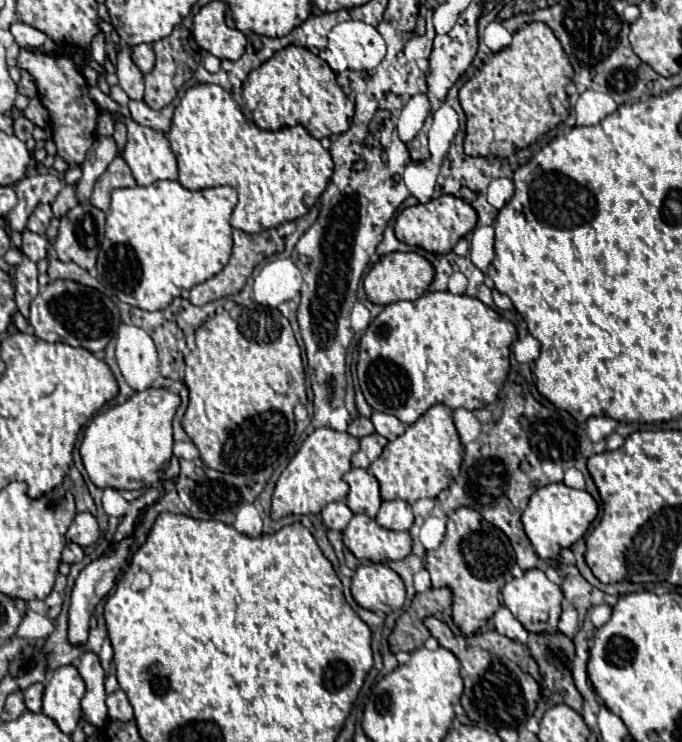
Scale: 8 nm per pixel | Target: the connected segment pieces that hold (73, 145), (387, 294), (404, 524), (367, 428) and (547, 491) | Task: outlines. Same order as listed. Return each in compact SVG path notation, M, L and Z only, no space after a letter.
M20 49L16 65L18 69L28 71L38 87L38 97L50 113L50 129L52 129L52 139L58 147L58 155L70 167L82 165L86 151L94 143L94 131L98 119L98 107L88 95L88 85L84 75L76 69L74 61L64 55L46 55L28 49Z
M396 251L396 253L384 255L370 269L370 273L364 279L364 289L366 289L366 295L368 295L368 299L372 303L388 305L388 303L402 301L402 299L414 301L414 299L422 297L428 291L432 279L434 279L434 267L432 267L432 263L426 257L422 257L422 255L414 253L414 251L406 251L406 253Z
M382 501L382 507L376 515L376 521L384 529L394 529L394 531L408 531L414 523L412 507L406 501Z
M356 417L350 427L348 427L348 433L354 435L354 437L366 437L366 435L372 435L374 433L374 425L368 417Z
M552 483L552 485L540 487L530 497L530 503L522 515L522 523L524 523L526 535L532 541L538 557L556 561L562 549L568 549L588 531L596 515L598 515L598 503L588 491L570 489L564 483Z

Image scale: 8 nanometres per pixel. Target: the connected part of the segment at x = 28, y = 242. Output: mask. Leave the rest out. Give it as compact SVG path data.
M28 229L22 231L22 253L32 259L34 263L44 259L48 255L48 249L50 249L50 243L44 235L38 235L38 233L32 233Z

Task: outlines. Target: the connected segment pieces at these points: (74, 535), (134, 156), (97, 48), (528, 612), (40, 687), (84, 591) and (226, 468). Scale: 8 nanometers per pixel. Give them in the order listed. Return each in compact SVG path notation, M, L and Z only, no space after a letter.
M76 513L66 539L80 545L80 547L88 547L92 545L96 539L100 537L100 529L98 529L98 521L94 515L90 513Z
M119 114L128 127L128 143L124 147L124 161L132 169L138 185L152 185L162 179L176 179L176 155L170 149L170 141L164 133L136 125Z
M100 33L100 37L96 37L96 41L92 41L92 59L104 67L106 61L106 49L104 49L104 33Z
M530 569L524 571L520 579L512 579L502 587L502 599L504 605L514 613L514 617L532 633L552 633L552 629L558 629L558 619L562 613L562 589L552 583L542 569Z
M44 683L30 685L24 691L24 703L26 703L26 707L30 711L34 711L34 713L40 713L42 711L42 693L44 693Z
M130 533L128 537L124 537L120 543L114 543L110 545L96 561L92 561L90 565L86 565L76 583L74 583L74 589L72 589L72 597L70 597L70 629L68 629L68 635L70 635L70 641L74 645L84 645L86 643L86 637L88 637L88 621L90 621L90 615L94 613L94 607L108 595L108 591L114 587L116 583L116 575L122 571L122 567L126 565L126 559L128 559L128 553L130 553L130 547L134 543L134 535Z
M234 305L202 323L196 329L196 347L186 357L184 383L190 389L190 403L182 419L182 427L198 447L202 461L210 469L240 475L252 475L272 465L272 459L276 461L286 451L294 435L294 405L306 403L304 377L300 347L288 319L278 309Z

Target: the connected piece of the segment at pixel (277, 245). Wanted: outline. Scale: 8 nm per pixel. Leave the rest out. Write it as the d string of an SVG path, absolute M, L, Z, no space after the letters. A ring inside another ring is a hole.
M234 229L234 251L232 251L232 257L230 257L228 265L226 265L218 275L214 275L212 279L208 279L208 281L198 283L196 287L192 287L192 289L186 293L188 301L192 301L194 305L206 305L206 303L210 303L210 301L214 301L214 299L240 293L242 287L246 285L248 277L252 275L254 267L256 267L262 259L270 257L272 253L280 253L282 249L284 249L284 241L282 241L282 237L276 235L276 229L266 229L266 231L256 233L256 235L244 233L244 231L240 231L240 229Z

